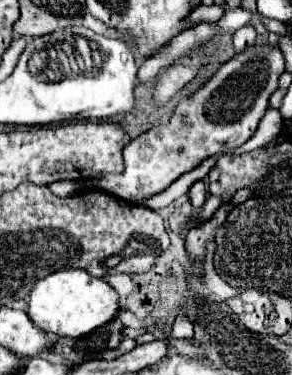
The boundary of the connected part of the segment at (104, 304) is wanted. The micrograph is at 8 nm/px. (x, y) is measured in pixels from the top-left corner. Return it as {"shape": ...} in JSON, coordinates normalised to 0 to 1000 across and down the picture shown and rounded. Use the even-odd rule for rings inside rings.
{"shape":[[[236,715],[182,725],[120,752],[113,773],[99,779],[99,848],[106,859],[175,891],[209,896],[284,896],[312,880],[353,869],[360,859],[387,853],[408,827],[401,779],[346,741],[312,736],[291,720]]]}

